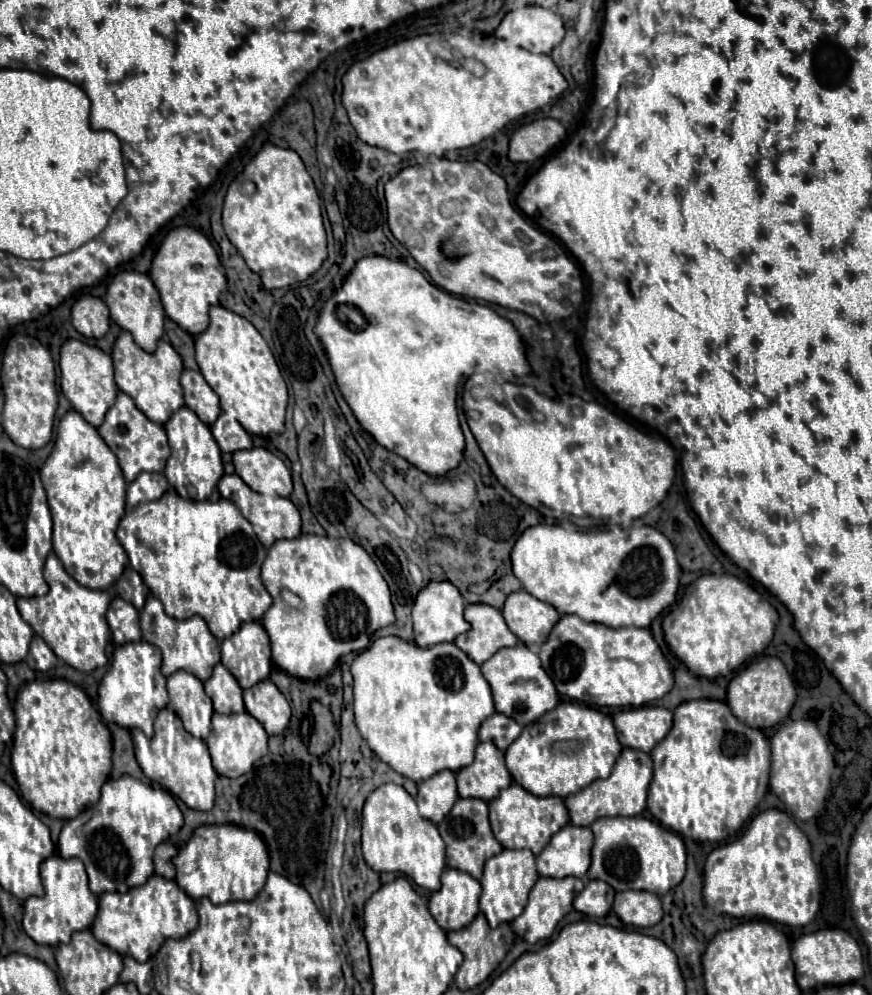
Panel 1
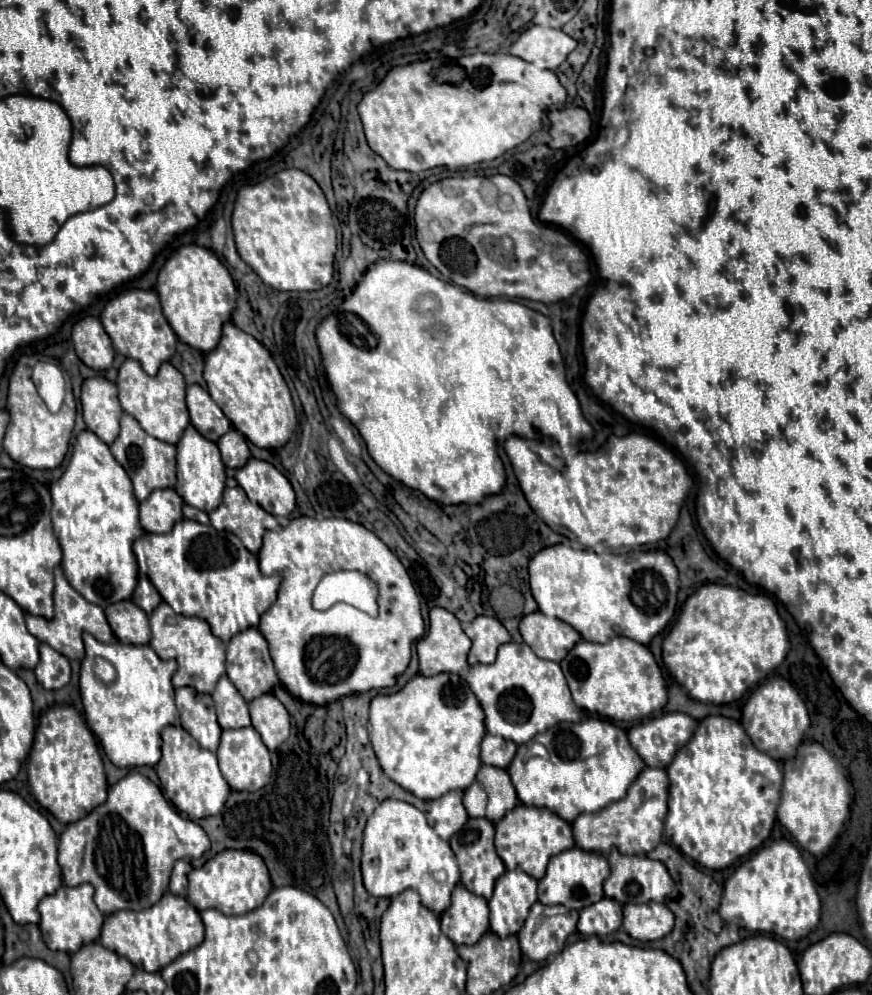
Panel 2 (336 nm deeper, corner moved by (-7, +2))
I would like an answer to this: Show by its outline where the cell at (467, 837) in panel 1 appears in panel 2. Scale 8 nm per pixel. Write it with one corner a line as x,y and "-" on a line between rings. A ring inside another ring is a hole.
470,818
466,822
466,826
462,826
462,830
458,834
454,834
454,838
450,840
450,846
452,846
452,852
456,854
456,860
460,866
462,884
472,894
478,894
478,896
490,900
496,880
506,872
506,866
494,848
494,824
486,818

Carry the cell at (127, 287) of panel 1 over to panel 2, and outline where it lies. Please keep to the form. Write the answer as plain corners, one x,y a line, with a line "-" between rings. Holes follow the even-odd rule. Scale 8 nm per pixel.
136,288
124,290
122,294
118,294
106,304
106,308
102,310
100,322
106,334
110,336
114,350
126,358
140,362
142,370
148,376
154,376
160,364
168,362
176,352
178,338
170,328
170,324
166,322
160,308
160,300
152,290
136,290

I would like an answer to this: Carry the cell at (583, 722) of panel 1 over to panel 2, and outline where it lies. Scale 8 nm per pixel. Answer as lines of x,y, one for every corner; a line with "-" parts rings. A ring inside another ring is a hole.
588,716
578,724
560,722
558,726
536,734
532,742
540,742
548,750
550,758
524,760
524,752
518,748
518,754
508,768
518,800
526,806
546,808
570,824
580,814
594,814
614,802
620,802
646,766
630,746
624,730
610,720
596,716

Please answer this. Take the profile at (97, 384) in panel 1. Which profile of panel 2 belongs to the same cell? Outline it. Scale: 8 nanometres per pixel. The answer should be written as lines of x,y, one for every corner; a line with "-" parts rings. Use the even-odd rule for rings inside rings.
90,378
82,386
84,422
104,444
112,444
118,436
118,422
124,414
118,402
116,386
106,378

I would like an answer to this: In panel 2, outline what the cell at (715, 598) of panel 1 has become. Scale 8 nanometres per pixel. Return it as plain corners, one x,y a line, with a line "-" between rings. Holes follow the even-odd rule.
704,584
682,606
676,624
662,644
662,660
674,680
686,688
692,700
704,704
730,704
740,700
748,690
762,682
778,668
790,650
786,624
776,612
774,602
764,594
748,594
724,584

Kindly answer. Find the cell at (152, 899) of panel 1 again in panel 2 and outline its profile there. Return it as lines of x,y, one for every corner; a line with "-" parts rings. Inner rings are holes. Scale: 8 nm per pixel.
166,892
160,902
154,906
134,912
122,910
104,920
100,944
116,954
128,958
136,968
146,972
160,972
162,966
170,964
180,954
196,948
204,938
204,924
200,920
198,910
182,896
174,896

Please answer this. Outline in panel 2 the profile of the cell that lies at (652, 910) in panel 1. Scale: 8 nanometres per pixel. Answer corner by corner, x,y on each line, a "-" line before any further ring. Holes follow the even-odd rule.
630,904
624,906
624,932
634,940
652,942
664,938
674,926
674,914
666,904

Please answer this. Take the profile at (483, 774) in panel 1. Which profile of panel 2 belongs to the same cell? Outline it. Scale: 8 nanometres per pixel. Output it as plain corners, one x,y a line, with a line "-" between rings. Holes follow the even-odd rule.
482,766
470,788
464,790
464,806
470,818
498,822
518,804
516,790
506,770

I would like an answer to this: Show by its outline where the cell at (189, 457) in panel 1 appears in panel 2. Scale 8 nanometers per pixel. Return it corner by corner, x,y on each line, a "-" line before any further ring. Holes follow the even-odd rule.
188,426
178,442
178,482
176,482
176,492
182,496
182,500
188,506
194,506
198,510
210,512
222,502
222,492
224,492
224,464
218,454
218,446
210,440
206,440
194,426

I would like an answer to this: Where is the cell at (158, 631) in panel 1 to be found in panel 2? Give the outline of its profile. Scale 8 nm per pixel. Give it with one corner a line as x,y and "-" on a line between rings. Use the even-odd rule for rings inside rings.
162,602
154,614
150,616
150,630
152,630
152,638
150,638
150,648
162,658
162,660
170,660
174,658
178,662
178,672
174,674
172,682
174,688
182,688
182,686
190,686
198,692
214,692
214,686
218,682
218,678
226,672
226,646
220,638
216,638
210,632
210,626
202,620
202,618
188,618
182,614
176,614
166,602

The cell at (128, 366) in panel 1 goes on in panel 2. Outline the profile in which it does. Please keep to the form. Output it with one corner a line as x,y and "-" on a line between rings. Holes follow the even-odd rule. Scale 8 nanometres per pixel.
128,358
118,370
116,386
118,386
118,398
120,398
122,410
130,414
132,418
136,418
138,424
150,436
168,444
178,442
178,438
182,436
182,430
186,430
186,426
190,424
190,416
188,416
188,408
184,402
184,392
186,392
184,376
170,362
164,362
158,374
150,378
138,362

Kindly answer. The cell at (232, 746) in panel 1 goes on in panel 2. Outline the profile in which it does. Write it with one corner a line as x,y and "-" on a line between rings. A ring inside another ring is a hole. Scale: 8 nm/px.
252,726
242,730
224,730
216,754
218,754
218,766
222,770
222,776
226,778
232,790
256,792
270,782
270,774
272,774
270,752
266,750
260,734

